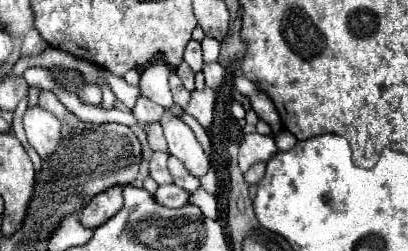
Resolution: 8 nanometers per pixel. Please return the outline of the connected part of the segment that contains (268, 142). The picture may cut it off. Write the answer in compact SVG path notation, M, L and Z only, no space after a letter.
M245 134L241 148L239 148L239 168L241 172L247 172L251 166L259 162L267 162L271 156L275 156L279 150L275 146L273 136L261 136L261 134Z

